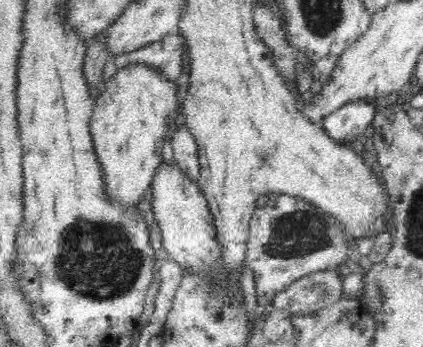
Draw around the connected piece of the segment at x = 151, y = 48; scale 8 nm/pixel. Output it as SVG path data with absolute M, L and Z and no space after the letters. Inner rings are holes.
M178 30L161 38L159 41L143 46L138 50L112 56L112 64L120 68L128 63L144 61L163 67L171 79L176 80L184 72L184 58L188 54L188 37Z

